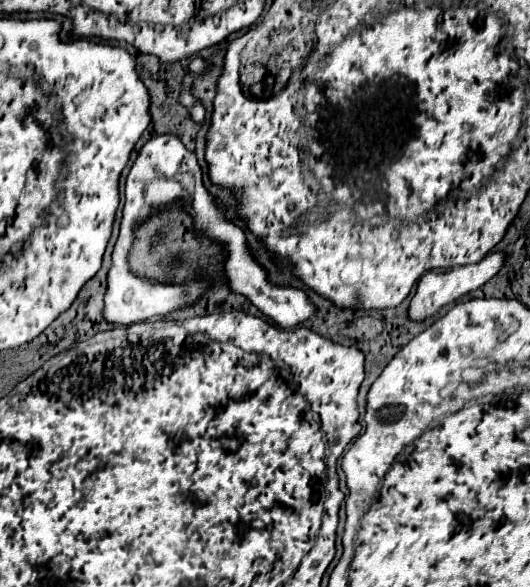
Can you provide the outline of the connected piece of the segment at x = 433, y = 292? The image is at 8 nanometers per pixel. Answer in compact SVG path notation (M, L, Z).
M496 251L496 253L488 253L482 261L474 263L474 265L464 265L464 267L456 267L456 269L450 269L450 271L444 271L444 273L434 273L434 271L428 271L420 283L418 283L418 291L416 295L412 297L410 301L410 307L408 307L408 313L410 313L410 319L412 321L424 321L432 315L436 315L444 305L460 299L462 295L468 295L470 291L476 291L478 287L482 287L484 283L488 283L500 269L502 265L506 263L506 253L504 251Z

